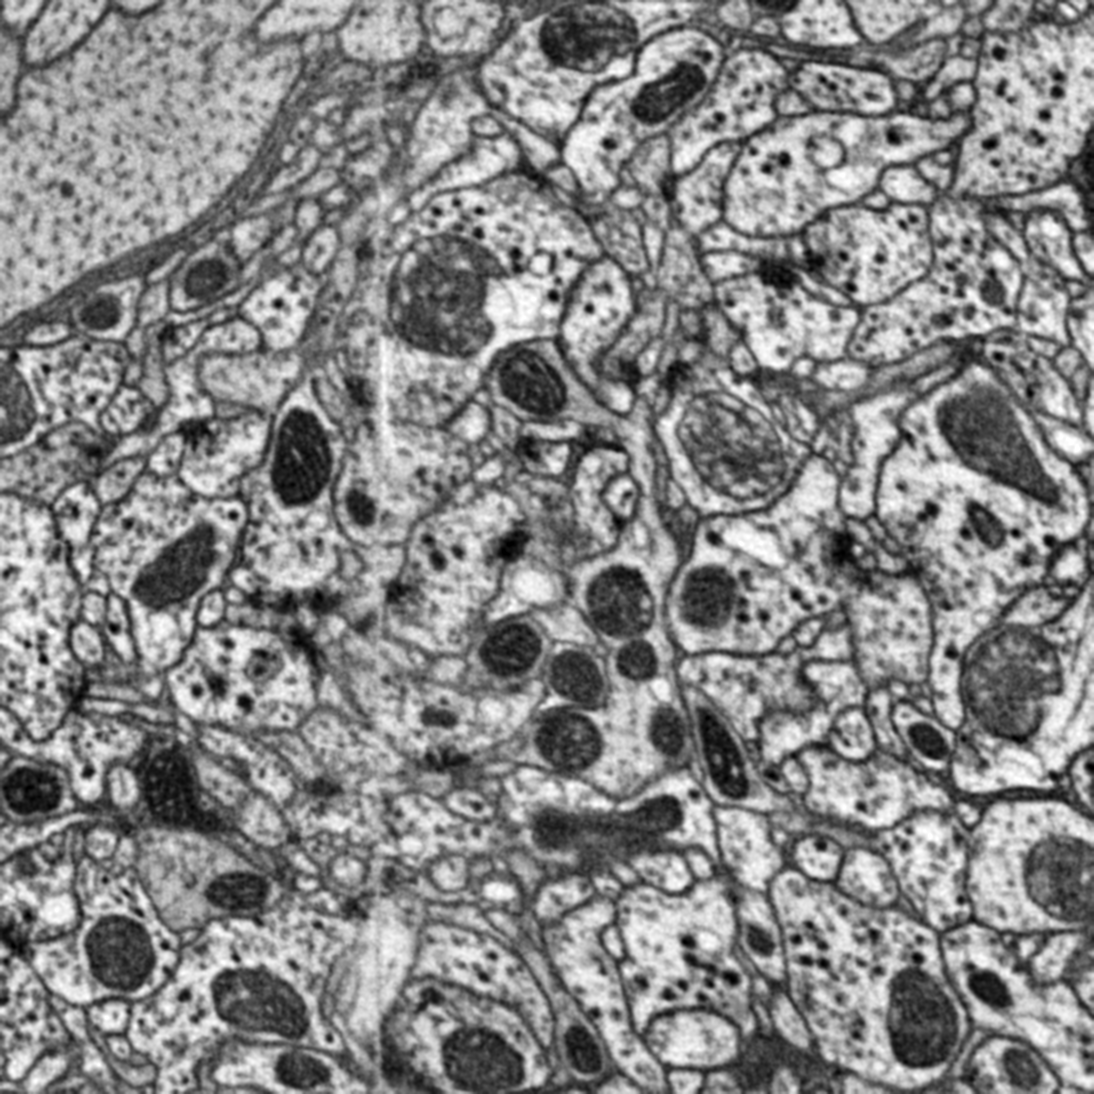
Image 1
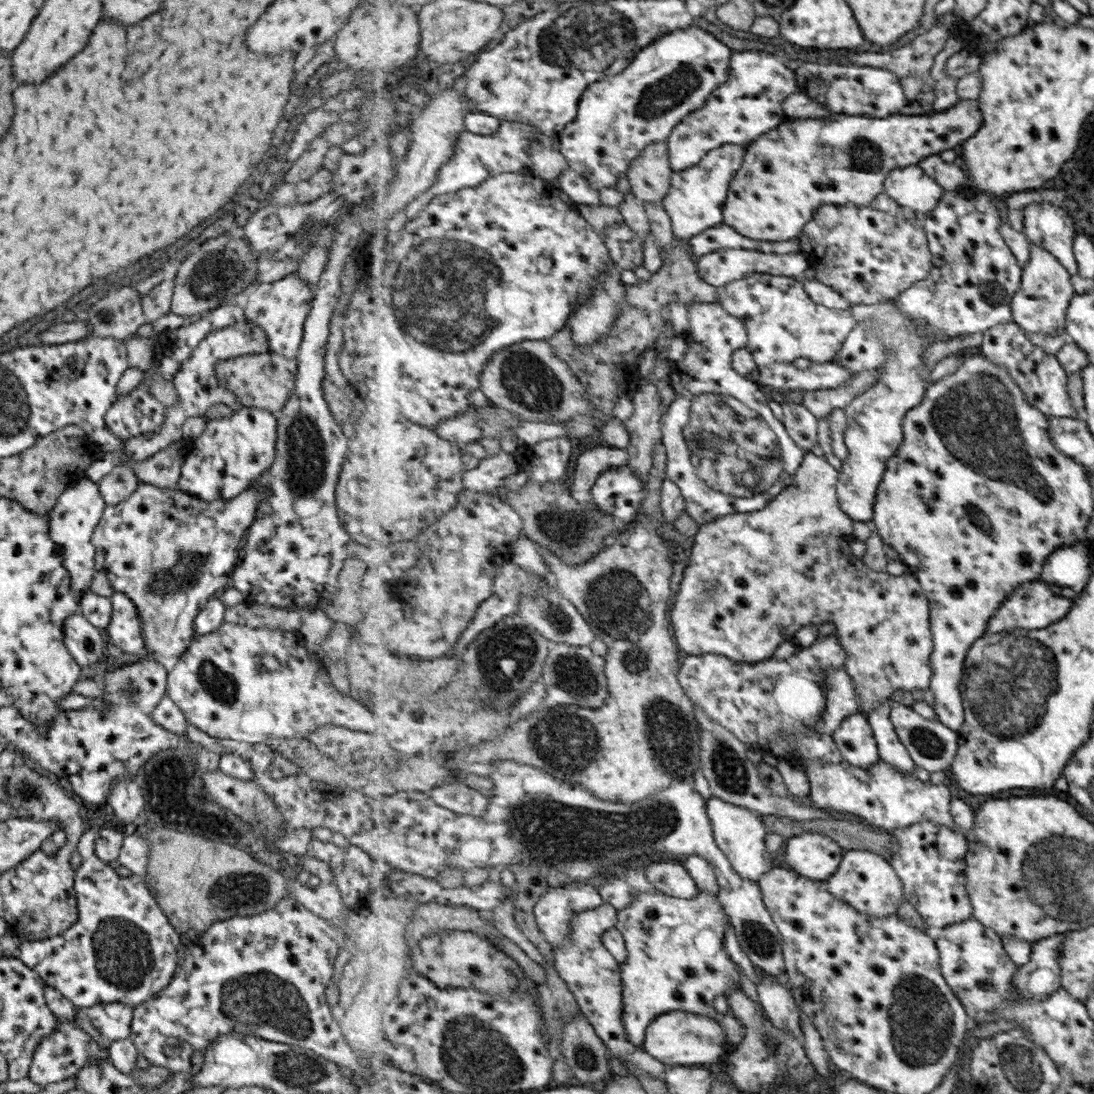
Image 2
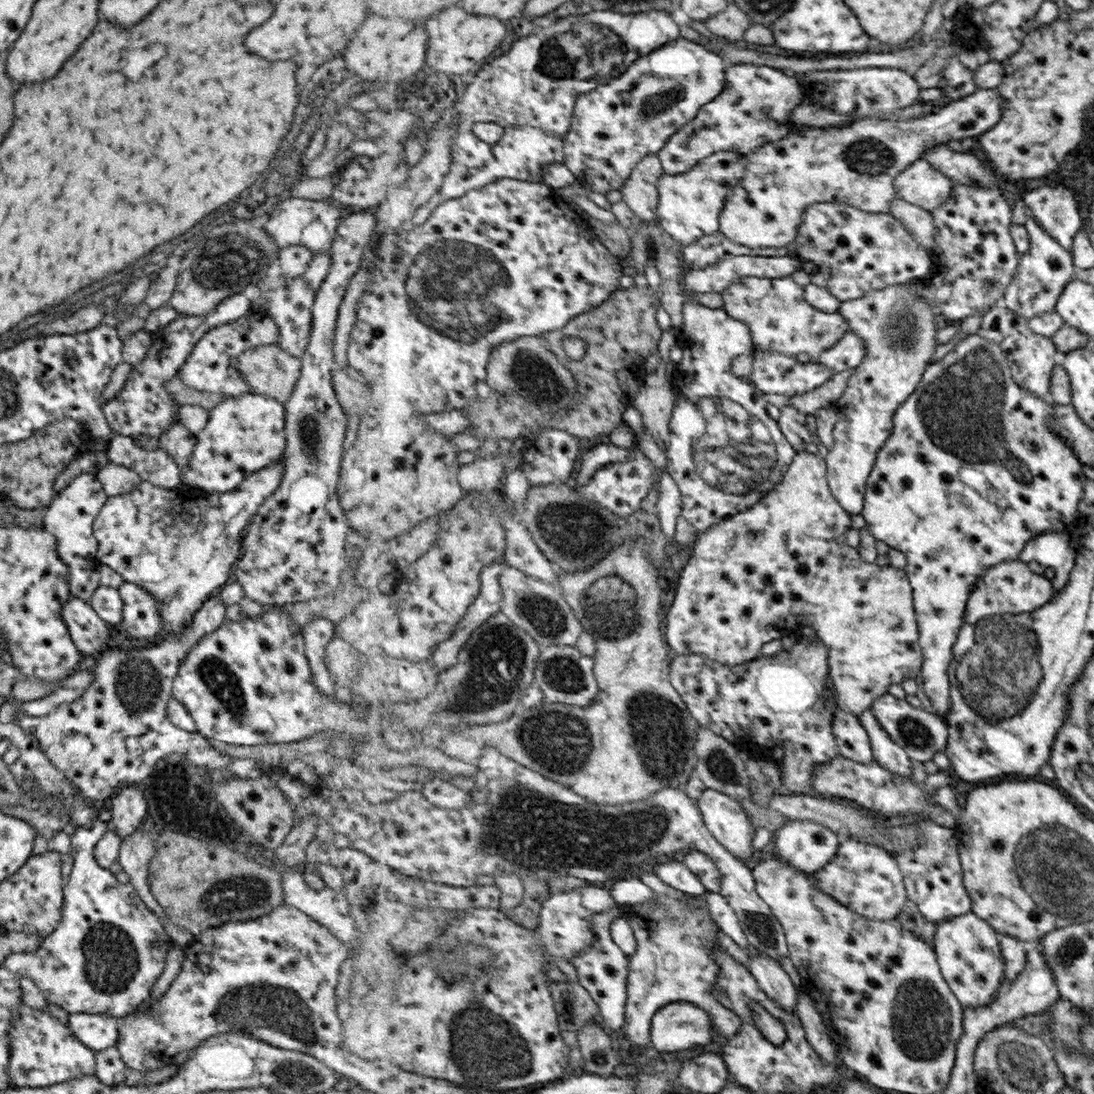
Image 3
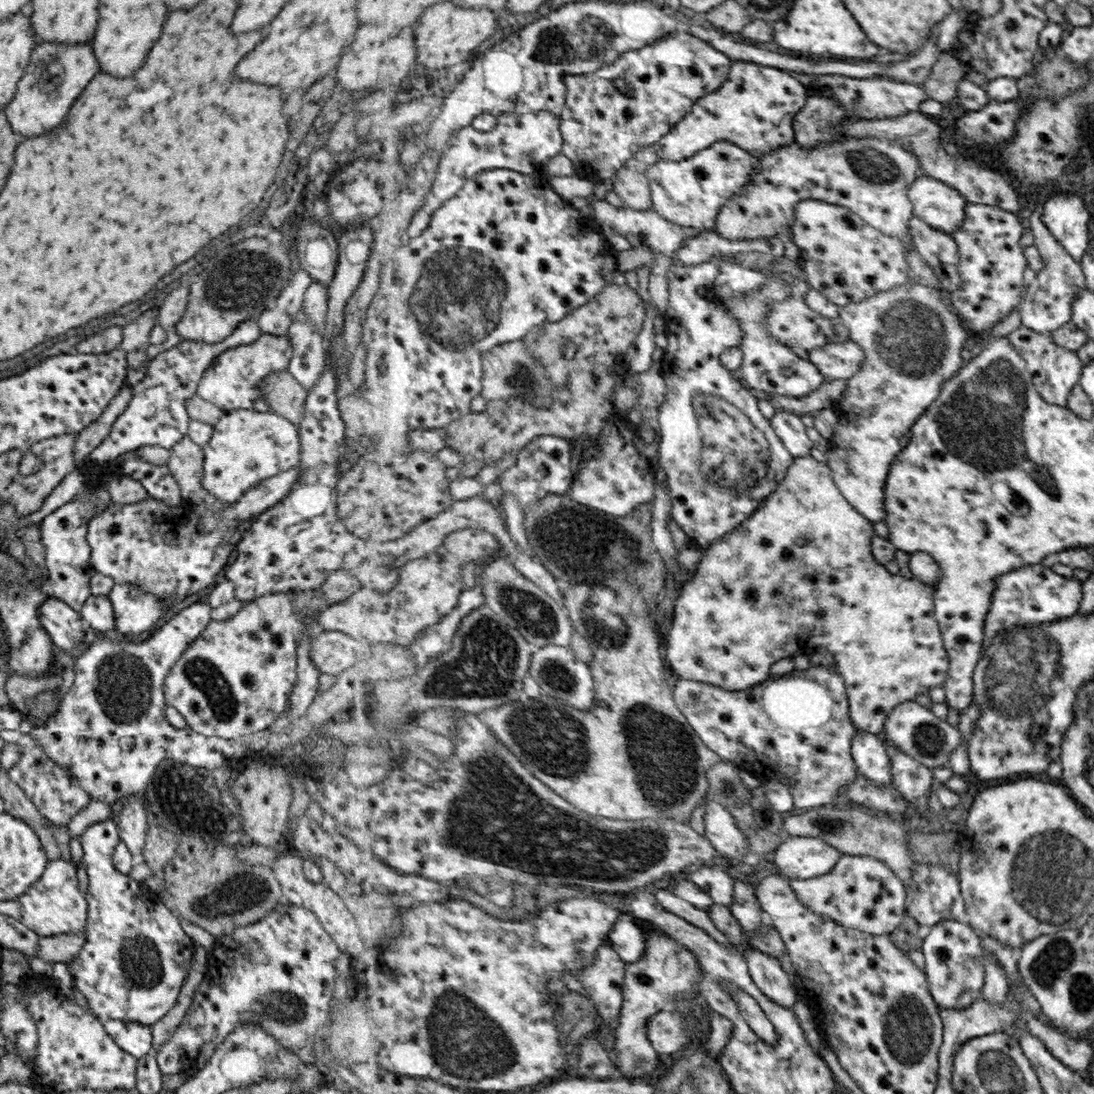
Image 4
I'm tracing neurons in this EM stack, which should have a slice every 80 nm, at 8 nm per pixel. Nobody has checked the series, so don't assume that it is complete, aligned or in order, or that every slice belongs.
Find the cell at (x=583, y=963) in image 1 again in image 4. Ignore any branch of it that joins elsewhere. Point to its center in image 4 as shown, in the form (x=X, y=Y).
(x=604, y=982)

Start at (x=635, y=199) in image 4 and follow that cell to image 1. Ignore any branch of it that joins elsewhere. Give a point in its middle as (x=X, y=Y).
(x=651, y=168)

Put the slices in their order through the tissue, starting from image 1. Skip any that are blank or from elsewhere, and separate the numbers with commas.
1, 2, 3, 4

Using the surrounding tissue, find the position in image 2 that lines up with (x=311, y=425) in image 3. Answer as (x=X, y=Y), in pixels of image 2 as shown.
(x=309, y=438)

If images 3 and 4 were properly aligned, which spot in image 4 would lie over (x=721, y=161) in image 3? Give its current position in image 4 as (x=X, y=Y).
(x=720, y=154)

